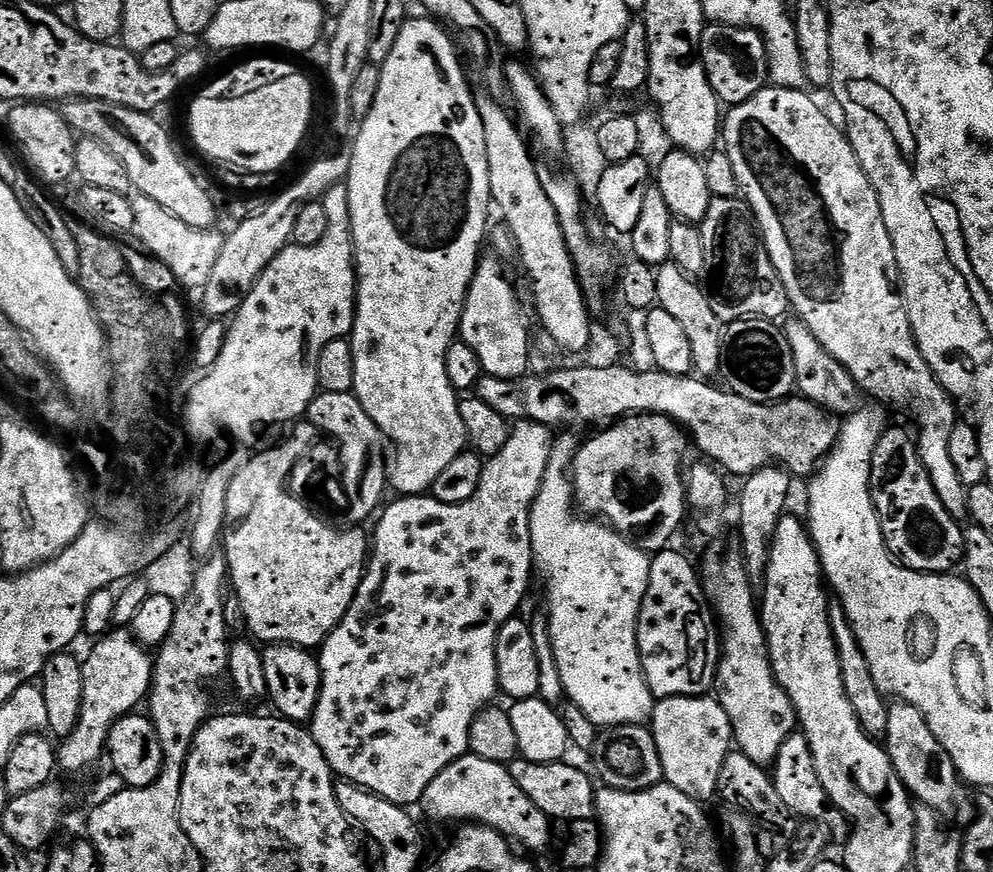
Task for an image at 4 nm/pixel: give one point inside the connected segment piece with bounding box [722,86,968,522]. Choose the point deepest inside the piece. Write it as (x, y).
(820, 219)

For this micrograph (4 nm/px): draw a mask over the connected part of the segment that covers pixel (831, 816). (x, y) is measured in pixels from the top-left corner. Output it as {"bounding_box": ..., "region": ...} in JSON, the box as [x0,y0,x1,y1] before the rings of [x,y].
{"bounding_box":[770,730,850,841],"region":[[[797,730],[782,742],[776,759],[770,768],[772,781],[776,783],[778,798],[788,807],[788,811],[808,822],[823,824],[828,829],[833,841],[847,841],[850,835],[850,821],[832,804],[814,766],[814,754],[810,750],[810,742],[804,737],[803,731]]]}

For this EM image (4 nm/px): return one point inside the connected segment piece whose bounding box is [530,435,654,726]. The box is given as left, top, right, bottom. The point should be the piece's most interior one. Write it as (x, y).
(596, 579)

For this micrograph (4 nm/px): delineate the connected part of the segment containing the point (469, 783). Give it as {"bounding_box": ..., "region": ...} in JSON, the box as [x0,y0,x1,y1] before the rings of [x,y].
{"bounding_box":[423,754,553,853],"region":[[[465,754],[446,766],[446,770],[442,770],[442,774],[438,774],[438,778],[434,778],[434,782],[430,782],[425,790],[423,803],[428,804],[429,814],[440,820],[487,824],[521,849],[529,848],[524,849],[529,853],[542,851],[552,840],[553,821],[542,814],[542,810],[538,810],[538,806],[534,806],[526,794],[522,794],[511,771],[505,765],[481,756]]]}

